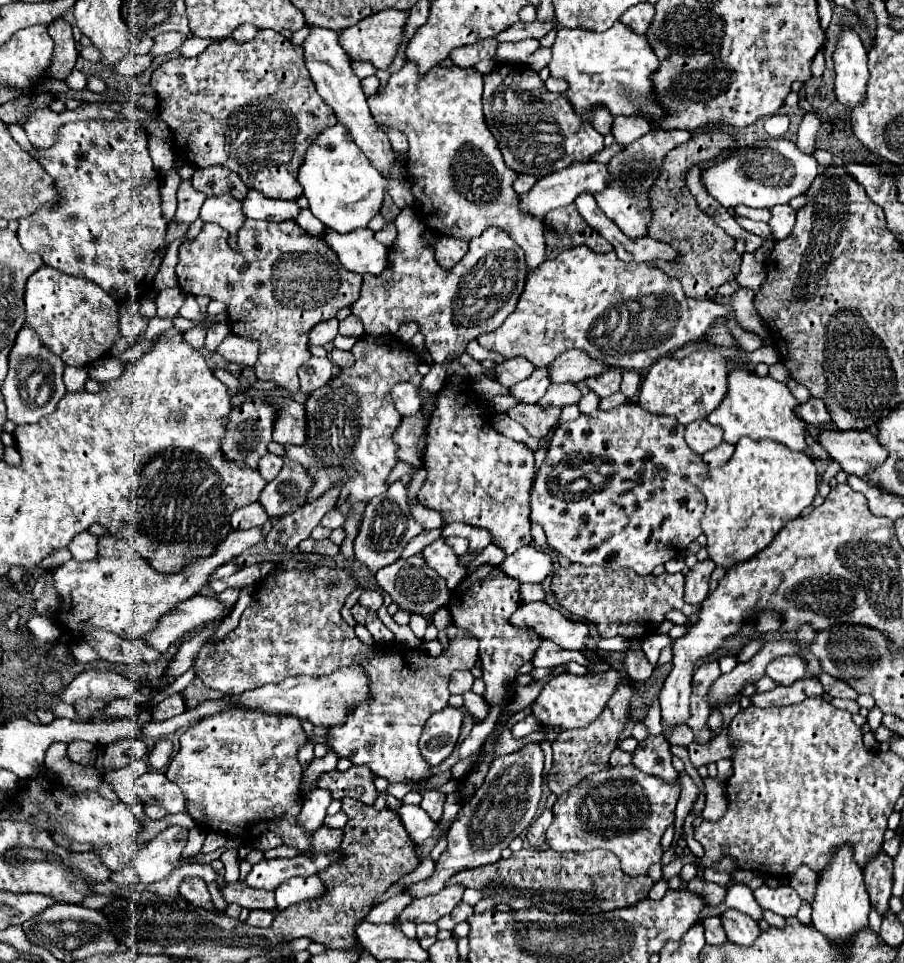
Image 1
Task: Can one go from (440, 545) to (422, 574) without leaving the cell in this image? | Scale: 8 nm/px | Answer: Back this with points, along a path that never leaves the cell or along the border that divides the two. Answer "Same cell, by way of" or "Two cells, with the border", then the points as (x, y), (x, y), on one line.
Two cells, with the border (421, 554), (424, 563), (446, 580), (446, 587), (450, 593)

